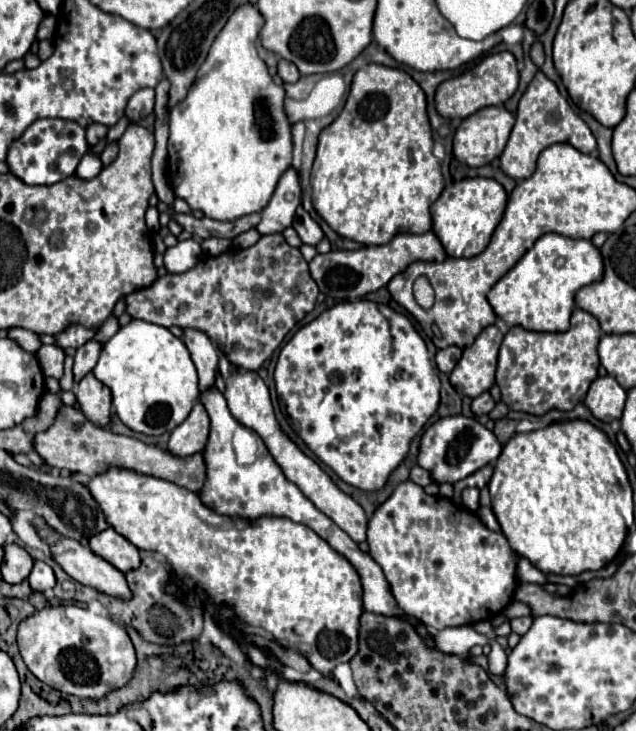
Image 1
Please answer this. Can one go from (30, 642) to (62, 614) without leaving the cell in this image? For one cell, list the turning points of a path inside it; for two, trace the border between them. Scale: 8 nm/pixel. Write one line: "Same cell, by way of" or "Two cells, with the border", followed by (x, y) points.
Same cell, by way of (32, 643)

